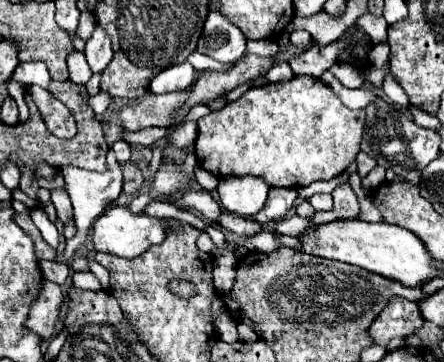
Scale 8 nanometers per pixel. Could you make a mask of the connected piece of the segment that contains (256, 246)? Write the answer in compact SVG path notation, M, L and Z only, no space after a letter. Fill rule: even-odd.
M262 231L254 237L248 237L244 241L244 247L248 251L262 251L262 253L270 253L270 251L276 251L280 247L280 241L274 233L268 233L268 231Z

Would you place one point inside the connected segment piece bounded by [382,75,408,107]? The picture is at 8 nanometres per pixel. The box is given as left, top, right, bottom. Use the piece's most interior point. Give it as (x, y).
(391, 88)

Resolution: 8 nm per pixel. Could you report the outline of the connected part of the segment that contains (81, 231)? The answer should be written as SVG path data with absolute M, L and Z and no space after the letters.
M109 149L106 171L88 171L88 169L80 169L80 167L60 167L60 171L64 175L66 191L72 199L72 205L74 205L74 221L76 221L78 233L66 241L64 254L58 255L55 262L70 263L76 249L84 245L88 231L90 231L92 223L96 221L96 217L100 217L100 213L104 213L104 209L118 199L118 195L122 191L122 167L118 165L112 149Z

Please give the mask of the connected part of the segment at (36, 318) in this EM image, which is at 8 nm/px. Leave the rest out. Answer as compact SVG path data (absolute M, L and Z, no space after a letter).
M44 281L38 301L34 301L30 309L30 317L26 327L38 333L42 339L48 339L56 331L56 323L60 319L60 307L64 303L64 293L58 283Z

